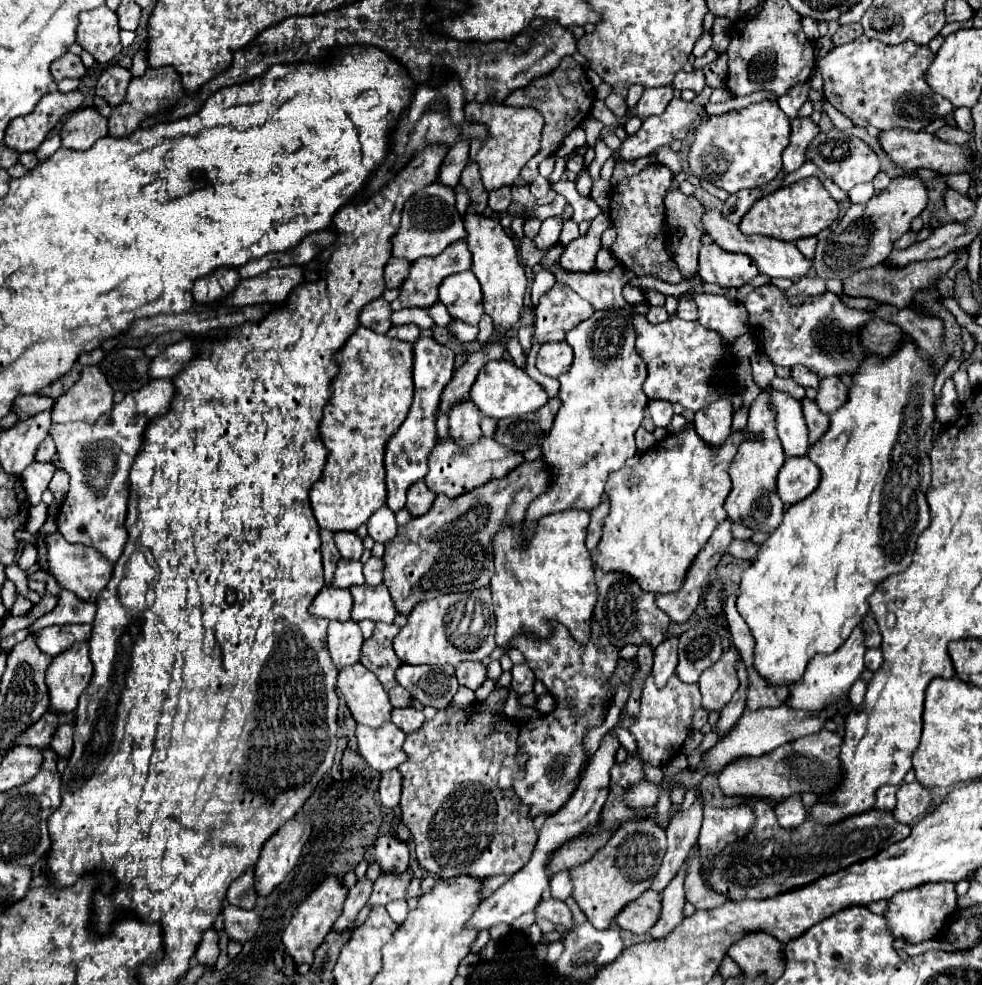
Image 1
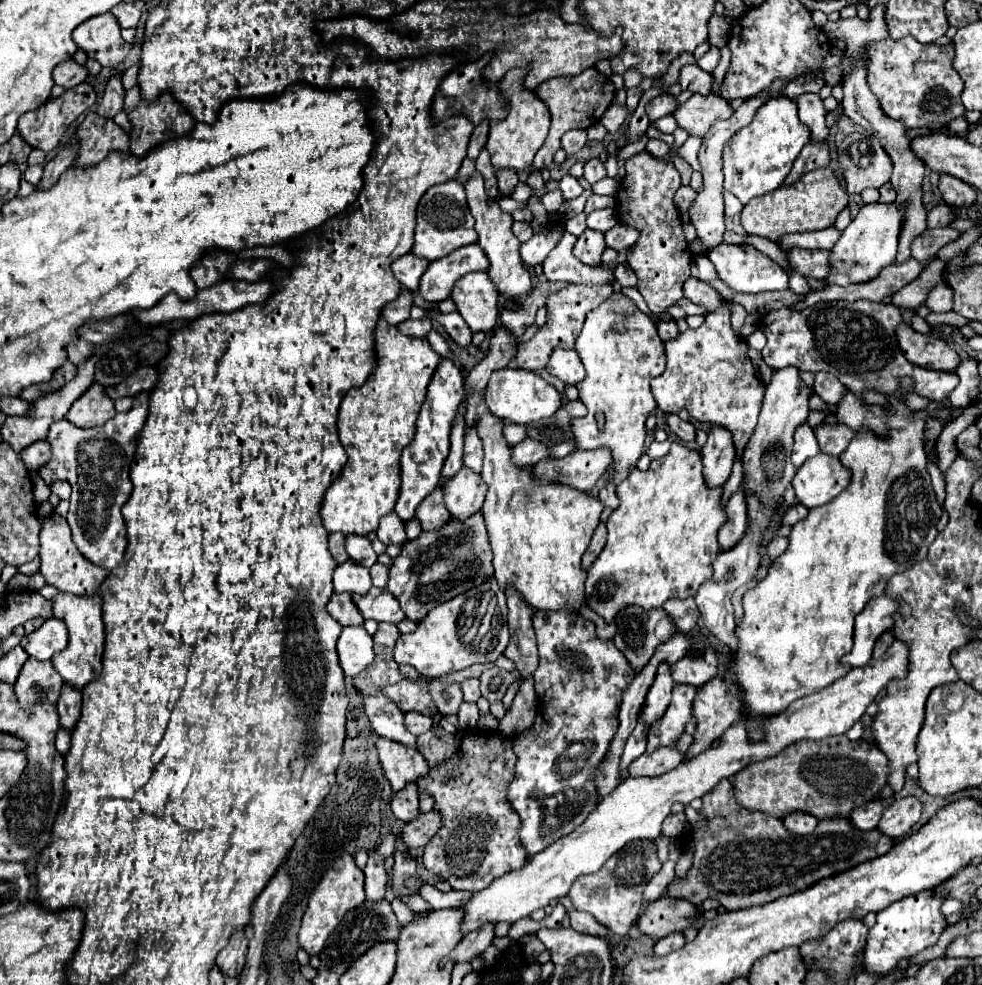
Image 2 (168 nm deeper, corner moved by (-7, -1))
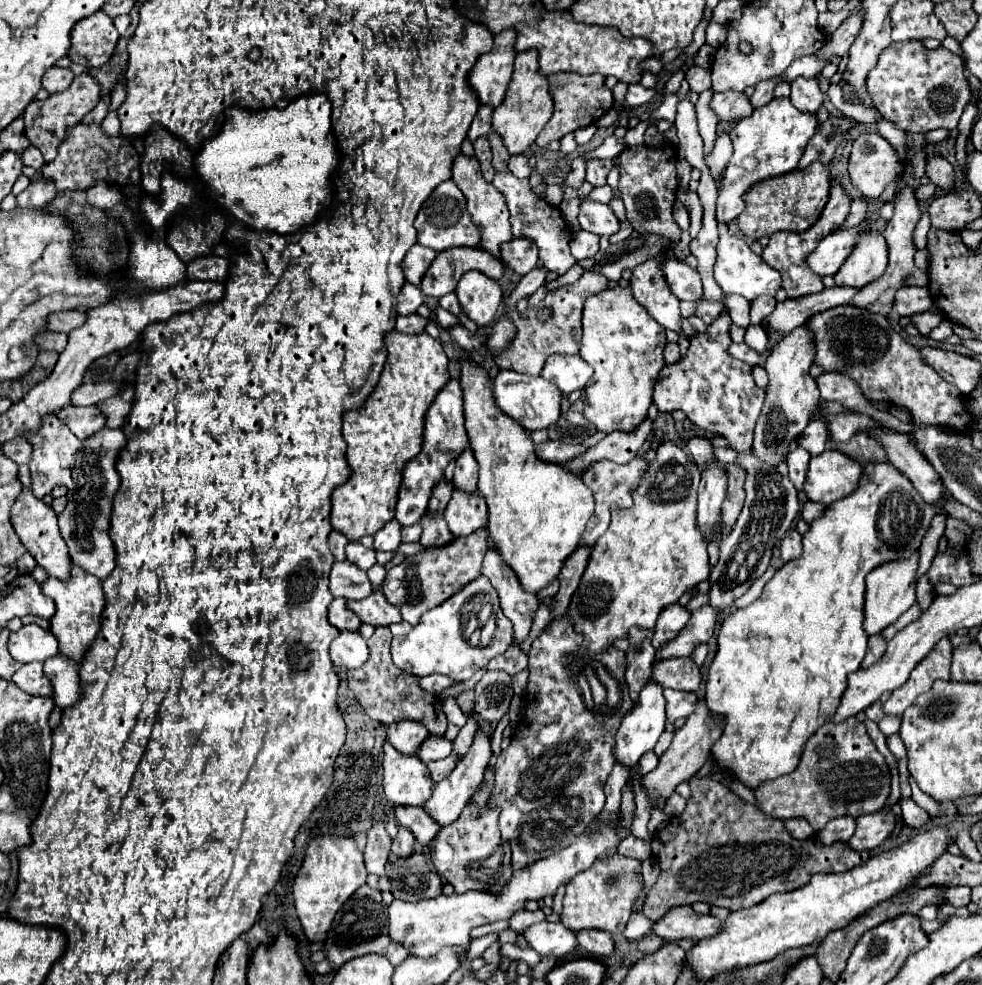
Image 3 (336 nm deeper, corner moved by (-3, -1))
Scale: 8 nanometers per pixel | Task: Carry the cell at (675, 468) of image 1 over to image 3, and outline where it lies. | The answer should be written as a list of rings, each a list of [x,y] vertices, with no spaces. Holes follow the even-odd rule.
[[[663,441],[657,449],[657,457],[649,463],[641,477],[641,483],[633,489],[633,507],[611,511],[609,529],[593,545],[589,565],[581,577],[581,583],[569,603],[567,615],[575,623],[575,629],[585,637],[589,651],[603,651],[615,639],[627,637],[627,631],[635,627],[653,629],[657,615],[663,607],[677,603],[679,597],[709,577],[707,541],[699,531],[695,505],[697,505],[697,465],[687,453],[673,441]]]

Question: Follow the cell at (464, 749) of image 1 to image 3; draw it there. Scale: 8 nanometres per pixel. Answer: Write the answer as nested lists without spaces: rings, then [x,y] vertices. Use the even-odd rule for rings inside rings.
[[[469,801],[461,817],[443,827],[429,843],[429,859],[437,873],[453,885],[455,893],[465,893],[469,889],[499,889],[499,885],[511,877],[511,843],[501,839],[497,817],[499,807],[491,807],[489,803],[477,807],[475,801]]]

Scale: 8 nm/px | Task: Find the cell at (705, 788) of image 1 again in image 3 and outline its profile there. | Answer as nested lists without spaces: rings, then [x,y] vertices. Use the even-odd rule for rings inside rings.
[[[713,775],[691,777],[689,785],[691,799],[687,801],[685,811],[679,817],[673,817],[667,827],[651,841],[651,851],[661,865],[661,877],[647,893],[647,903],[643,907],[643,913],[651,921],[657,921],[671,907],[693,905],[697,901],[719,905],[729,911],[747,909],[751,905],[761,903],[773,893],[795,891],[803,887],[815,873],[841,873],[851,869],[853,865],[865,863],[871,857],[869,851],[855,851],[853,847],[849,847],[847,841],[835,841],[831,845],[817,843],[815,837],[797,841],[783,827],[781,819],[773,819],[761,813],[755,805],[745,803],[721,779]]]

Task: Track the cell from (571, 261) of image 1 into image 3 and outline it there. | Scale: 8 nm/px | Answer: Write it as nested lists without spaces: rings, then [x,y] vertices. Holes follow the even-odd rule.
[[[587,231],[573,233],[573,239],[571,239],[571,255],[577,261],[591,259],[591,257],[595,257],[597,251],[599,251],[599,235],[587,233]]]

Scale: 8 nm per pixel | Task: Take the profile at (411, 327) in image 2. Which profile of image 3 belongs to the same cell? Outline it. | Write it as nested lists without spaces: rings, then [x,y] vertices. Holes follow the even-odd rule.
[[[413,313],[413,315],[407,315],[407,317],[397,317],[397,323],[395,323],[395,329],[399,331],[399,333],[423,333],[425,331],[425,327],[427,327],[427,319],[425,317],[421,317],[421,315],[417,315],[417,313]]]

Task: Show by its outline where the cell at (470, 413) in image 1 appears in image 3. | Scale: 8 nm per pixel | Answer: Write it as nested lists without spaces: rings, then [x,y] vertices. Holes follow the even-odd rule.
[[[465,447],[461,457],[457,457],[453,485],[463,491],[477,491],[477,461],[471,447]]]

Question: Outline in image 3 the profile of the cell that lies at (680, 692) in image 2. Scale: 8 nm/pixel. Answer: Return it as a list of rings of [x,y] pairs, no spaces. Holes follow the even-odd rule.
[[[665,689],[665,699],[667,699],[667,719],[677,721],[679,717],[689,717],[695,709],[697,695],[687,693],[687,691],[675,691],[675,689]]]

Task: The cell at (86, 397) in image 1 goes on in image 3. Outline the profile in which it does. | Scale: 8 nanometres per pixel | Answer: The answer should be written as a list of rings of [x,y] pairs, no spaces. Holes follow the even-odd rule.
[[[65,405],[57,417],[79,437],[79,439],[87,439],[93,433],[97,433],[99,429],[105,427],[107,417],[103,415],[103,411],[97,405],[89,405],[89,407],[77,407],[77,405]]]

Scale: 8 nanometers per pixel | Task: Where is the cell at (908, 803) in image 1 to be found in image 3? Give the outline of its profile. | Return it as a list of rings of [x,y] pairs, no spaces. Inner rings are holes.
[[[881,809],[871,815],[863,815],[857,819],[855,835],[851,837],[849,845],[859,851],[871,851],[879,847],[897,827],[897,815],[891,809]]]

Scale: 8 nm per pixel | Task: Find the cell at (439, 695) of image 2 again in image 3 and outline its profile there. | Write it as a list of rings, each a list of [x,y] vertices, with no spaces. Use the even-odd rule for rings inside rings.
[[[453,697],[443,699],[443,713],[445,713],[449,723],[455,723],[459,727],[463,727],[465,721],[467,721],[467,715],[463,715],[463,711],[459,709],[459,705],[457,705],[457,701]]]

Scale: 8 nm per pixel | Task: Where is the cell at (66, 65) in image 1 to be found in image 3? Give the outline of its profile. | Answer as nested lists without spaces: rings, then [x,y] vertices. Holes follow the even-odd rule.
[[[51,67],[45,75],[43,75],[43,87],[49,91],[49,93],[59,93],[59,91],[65,91],[71,81],[73,81],[73,73],[71,69],[63,69],[63,67]]]

